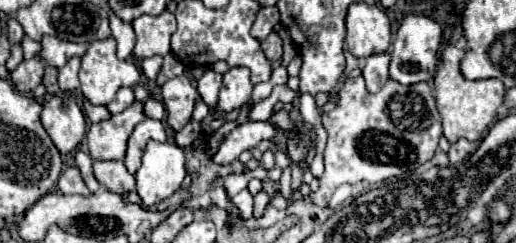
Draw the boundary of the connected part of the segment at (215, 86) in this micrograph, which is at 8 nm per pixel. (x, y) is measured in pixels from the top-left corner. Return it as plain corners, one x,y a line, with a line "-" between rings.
208,69
208,71
200,77
200,81
198,81
198,93
200,93
200,99
202,99
208,107
216,105
220,85
222,85
222,75
216,73
216,71
212,71
212,69

